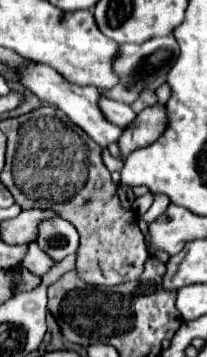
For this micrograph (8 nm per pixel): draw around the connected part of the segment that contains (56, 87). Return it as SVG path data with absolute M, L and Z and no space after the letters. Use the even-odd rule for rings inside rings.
M33 63L25 69L17 69L17 73L21 75L21 85L25 85L29 91L33 91L39 99L57 105L75 125L79 125L101 147L109 147L111 143L119 141L123 127L109 123L109 119L105 119L105 115L101 115L101 109L97 107L97 99L101 99L101 93L97 91L97 87L75 87L75 83L65 81L65 77L61 73L57 73L53 67L39 65L39 63Z

